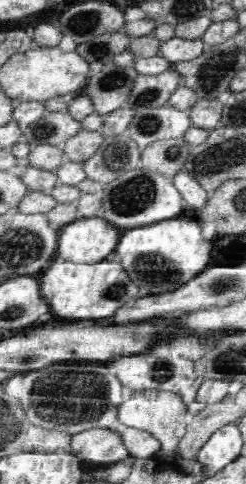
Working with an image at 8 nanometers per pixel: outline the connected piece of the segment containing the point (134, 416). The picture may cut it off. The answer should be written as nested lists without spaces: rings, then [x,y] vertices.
[[[147,389],[135,392],[121,406],[117,414],[119,421],[131,429],[151,432],[161,442],[163,454],[175,454],[178,452],[180,438],[186,434],[187,426],[192,417],[189,414],[183,395],[173,390]]]

